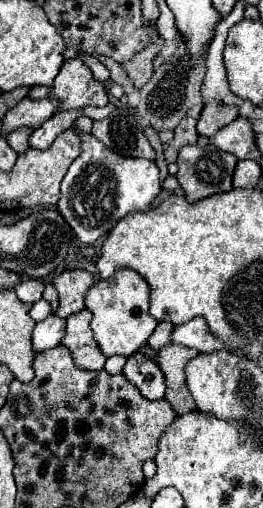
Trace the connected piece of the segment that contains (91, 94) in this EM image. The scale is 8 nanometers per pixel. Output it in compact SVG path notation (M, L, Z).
M67 59L57 73L53 87L41 89L41 87L31 87L29 91L31 99L41 99L41 97L55 97L61 99L61 109L83 109L89 105L95 107L105 107L107 105L107 93L101 83L93 81L91 69L81 63L81 59Z

